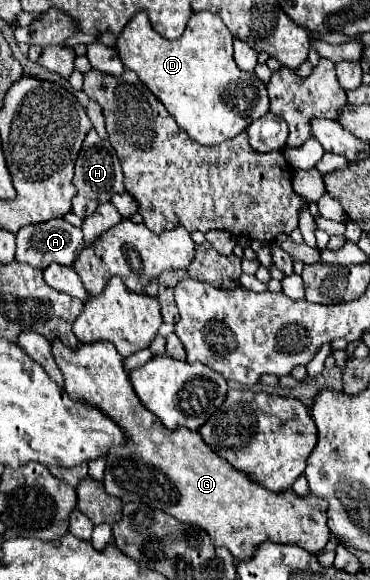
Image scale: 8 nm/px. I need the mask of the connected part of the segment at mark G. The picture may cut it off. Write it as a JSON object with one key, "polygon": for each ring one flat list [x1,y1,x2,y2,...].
{"polygon":[[53,341,51,347,53,347,55,361,63,371,65,391,71,397,77,397,77,401,89,401,89,405,97,405,99,409,103,409,103,413,107,417,113,417,113,421,117,421,117,425,121,425,121,429,125,429,125,435,129,437,129,441,121,445,121,449,109,449,107,469,103,477,103,485,107,493,119,497,125,503,129,501,145,503,149,507,169,513,171,517,183,523,193,523,201,527,203,531,207,531,213,545,227,547,235,557,235,561,249,559,255,547,261,545,263,541,301,545,309,553,323,551,323,547,329,541,329,527,327,527,327,503,321,497,317,495,297,497,291,489,283,493,267,491,265,487,249,481,249,477,245,477,241,471,231,467,217,453,213,453,211,447,205,445,205,441,199,437,197,431,193,433,189,429,177,429,177,431,165,429,161,421,141,405,137,395,133,395,133,387,123,367,123,359,119,357,113,343,101,341,91,345,79,345,77,351,71,351,61,341]]}

